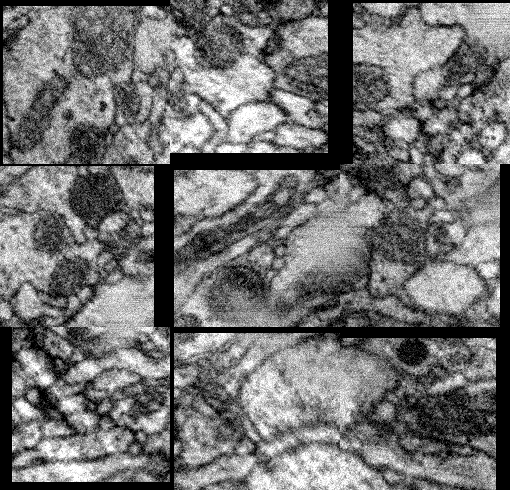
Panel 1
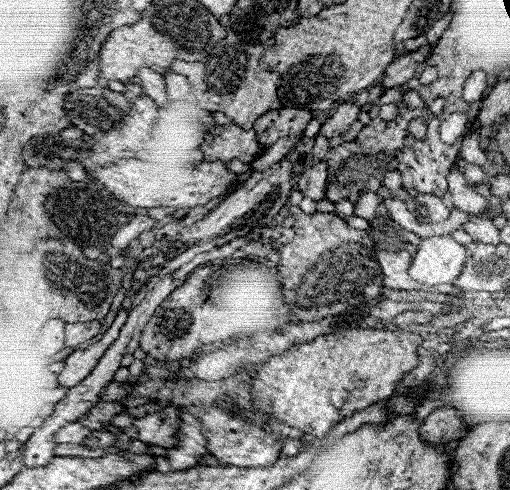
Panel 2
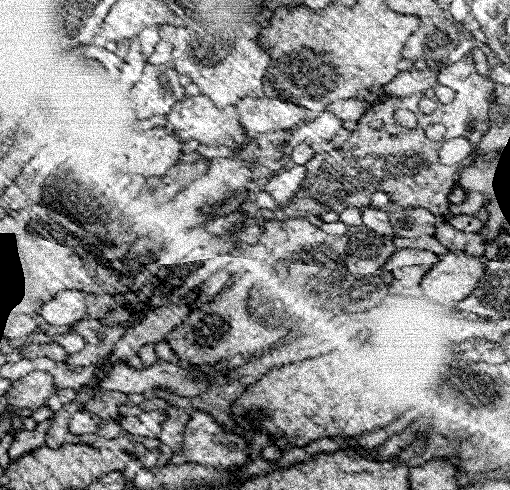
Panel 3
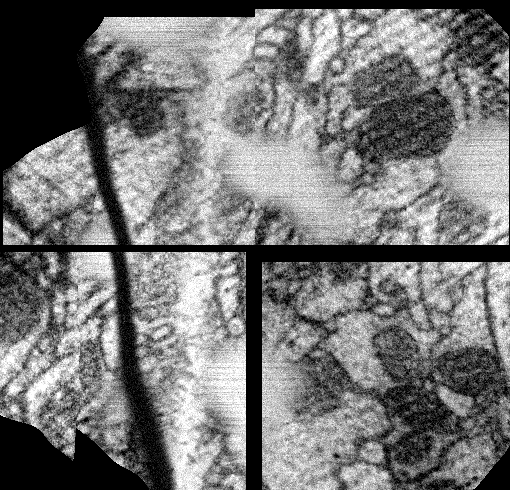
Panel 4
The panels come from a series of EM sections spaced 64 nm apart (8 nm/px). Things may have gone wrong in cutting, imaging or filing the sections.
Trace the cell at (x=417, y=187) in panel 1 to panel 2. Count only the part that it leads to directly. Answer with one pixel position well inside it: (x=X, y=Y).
(x=393, y=181)

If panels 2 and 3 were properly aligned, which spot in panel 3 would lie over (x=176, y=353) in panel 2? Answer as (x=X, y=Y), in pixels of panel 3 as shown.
(x=201, y=360)

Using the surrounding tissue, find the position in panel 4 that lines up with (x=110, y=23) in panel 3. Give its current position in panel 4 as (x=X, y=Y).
(x=477, y=296)

